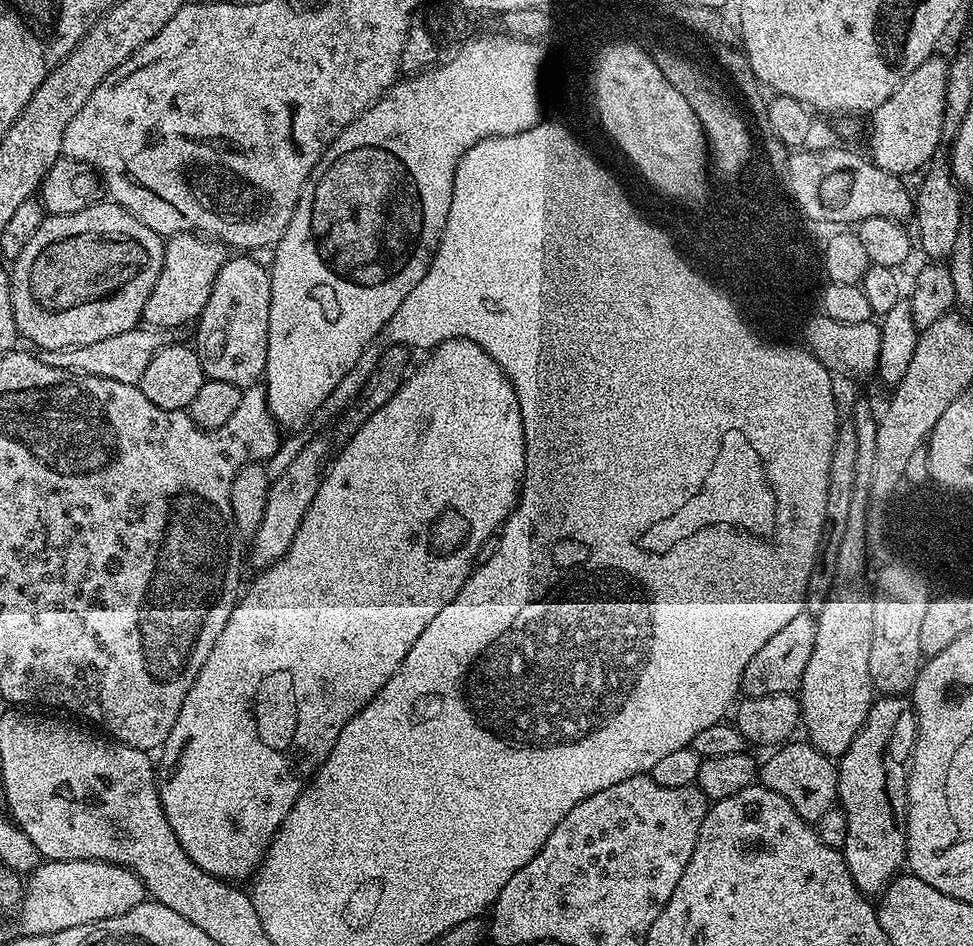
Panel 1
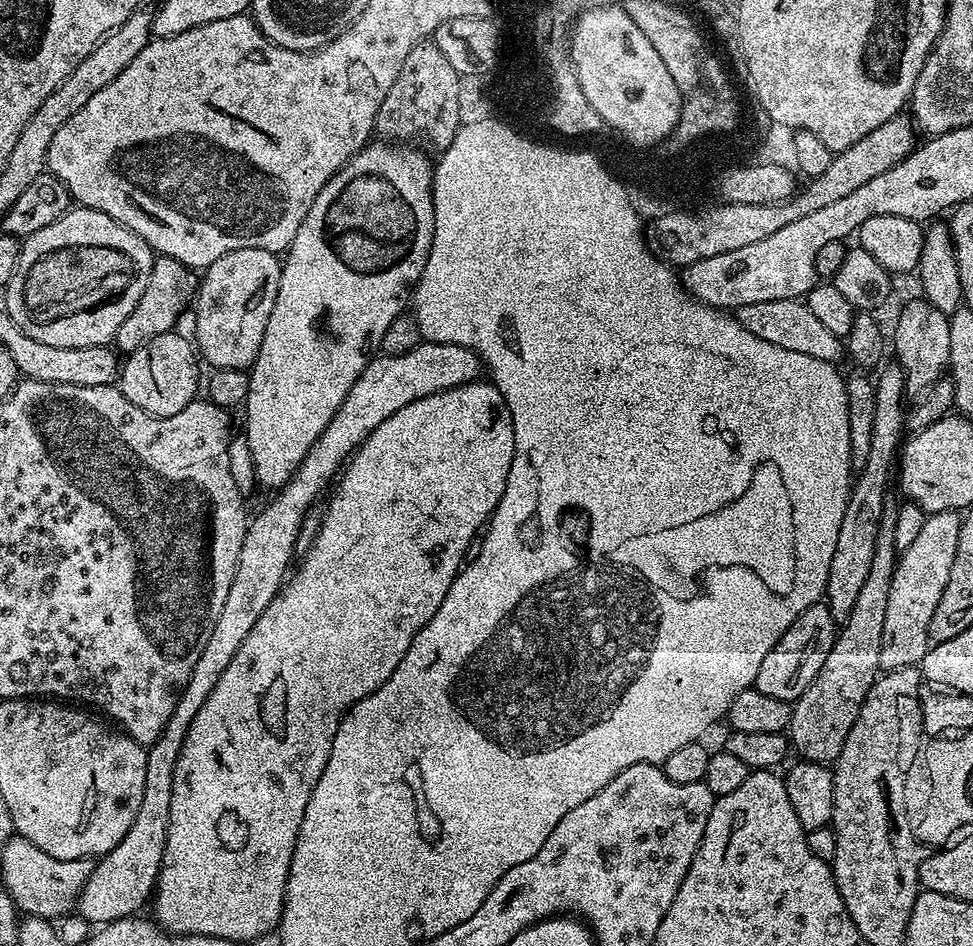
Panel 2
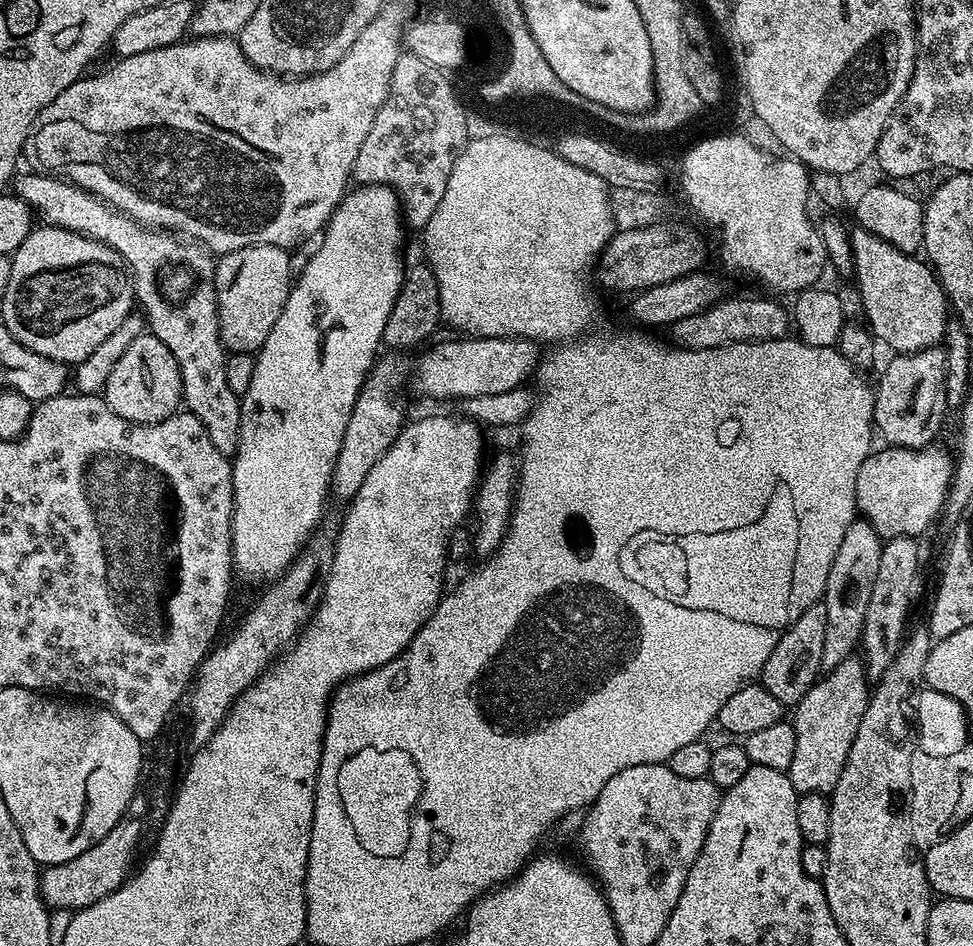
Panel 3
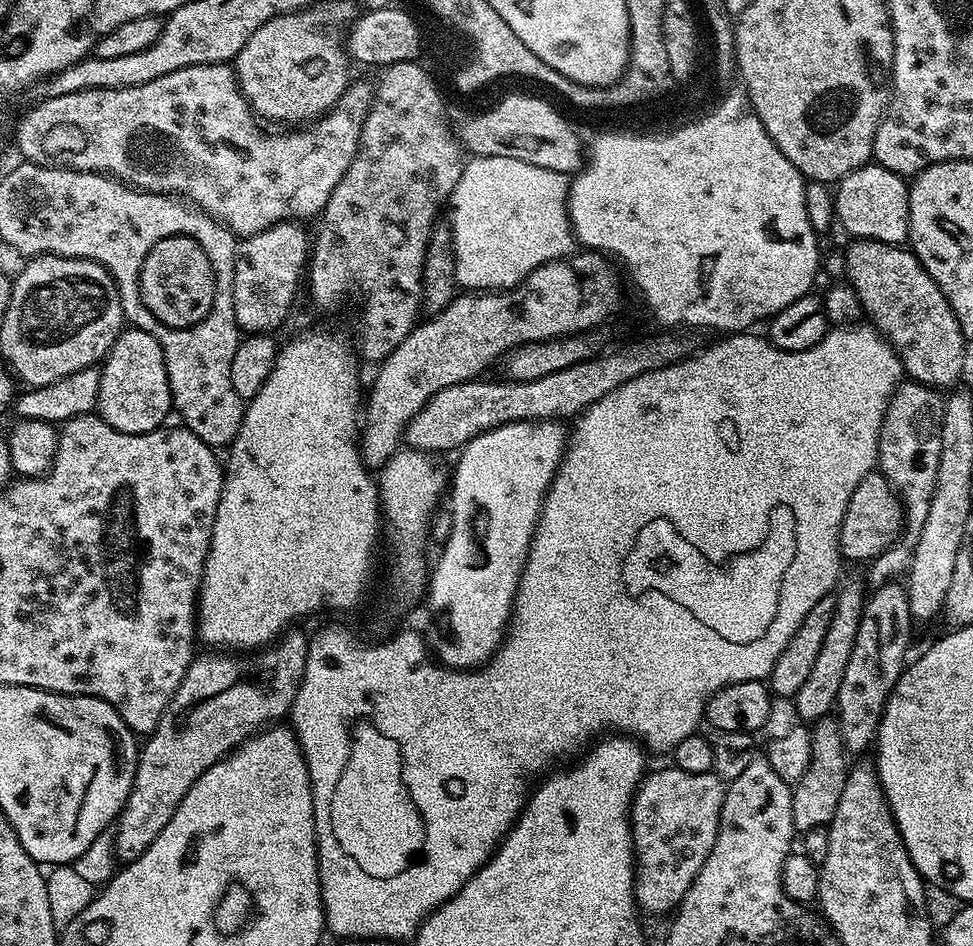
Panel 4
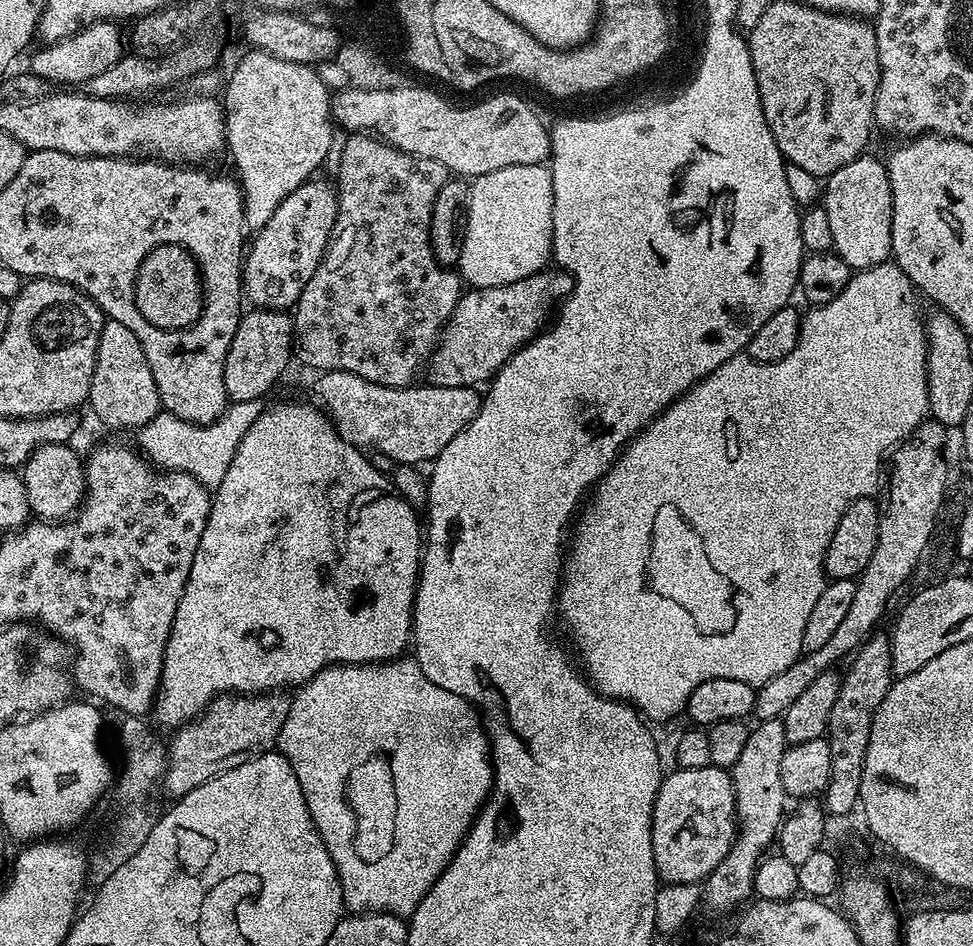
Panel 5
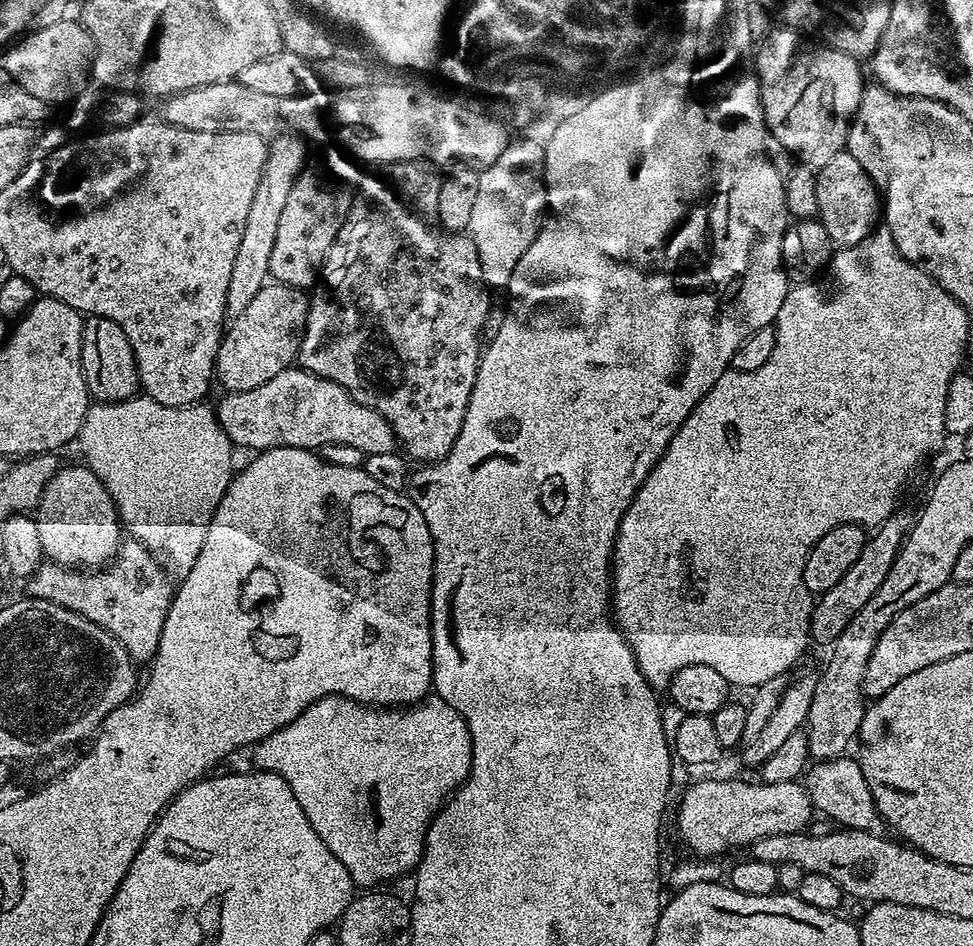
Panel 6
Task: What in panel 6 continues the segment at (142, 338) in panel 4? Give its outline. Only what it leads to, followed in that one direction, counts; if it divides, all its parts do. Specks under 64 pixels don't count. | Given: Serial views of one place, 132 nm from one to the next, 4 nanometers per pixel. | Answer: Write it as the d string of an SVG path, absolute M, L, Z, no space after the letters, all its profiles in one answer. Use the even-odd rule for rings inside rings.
M101 316L85 319L80 365L84 368L88 394L93 401L113 404L129 400L141 391L134 350L130 346L130 338L126 338L118 322L110 322Z

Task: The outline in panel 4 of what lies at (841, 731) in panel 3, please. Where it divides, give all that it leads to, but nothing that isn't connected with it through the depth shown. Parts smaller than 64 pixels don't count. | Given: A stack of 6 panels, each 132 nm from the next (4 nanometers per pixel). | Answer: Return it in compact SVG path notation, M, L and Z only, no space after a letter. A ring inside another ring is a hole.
M836 718L817 720L811 725L812 749L810 750L810 766L806 766L806 774L792 788L792 817L797 833L803 834L815 828L827 829L834 814L838 810L838 802L842 802L842 790L846 790L846 778L850 771L849 757L846 755L839 722Z

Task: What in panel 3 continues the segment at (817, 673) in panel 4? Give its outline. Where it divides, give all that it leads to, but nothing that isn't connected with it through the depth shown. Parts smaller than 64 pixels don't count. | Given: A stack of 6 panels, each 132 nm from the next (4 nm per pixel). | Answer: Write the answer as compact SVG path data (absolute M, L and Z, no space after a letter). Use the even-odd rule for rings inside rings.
M857 518L850 522L850 526L846 526L846 534L842 534L838 554L834 554L834 562L830 566L830 578L826 578L822 601L826 606L826 635L822 645L821 669L838 666L838 662L853 655L861 647L866 608L869 605L874 578L877 577L884 543L874 526L870 526L866 519Z

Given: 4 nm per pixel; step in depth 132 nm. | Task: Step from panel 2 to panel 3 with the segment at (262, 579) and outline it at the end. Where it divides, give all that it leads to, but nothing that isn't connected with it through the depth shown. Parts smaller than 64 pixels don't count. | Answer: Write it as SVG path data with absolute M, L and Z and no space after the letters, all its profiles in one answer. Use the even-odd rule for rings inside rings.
M477 336L475 338L456 338L460 340L444 340L441 344L433 343L427 347L422 360L415 364L410 385L416 392L424 396L433 396L436 400L457 400L463 402L470 398L478 398L486 394L506 394L506 390L514 390L525 383L524 379L535 373L541 359L542 348L534 340L523 340L521 336Z

